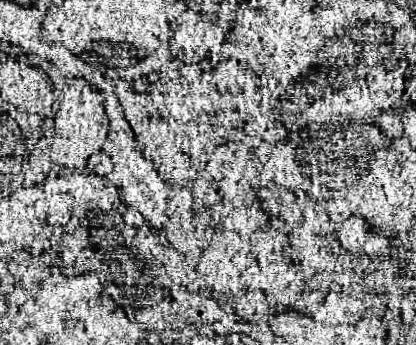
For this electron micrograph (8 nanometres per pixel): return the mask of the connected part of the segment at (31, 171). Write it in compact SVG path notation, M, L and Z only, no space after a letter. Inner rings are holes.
M38 138L28 158L28 164L22 172L22 184L32 186L36 182L42 182L52 170L56 170L56 164L50 158L50 140Z

